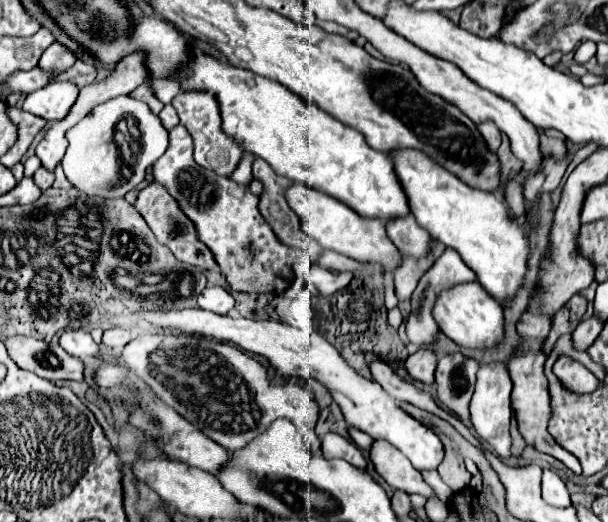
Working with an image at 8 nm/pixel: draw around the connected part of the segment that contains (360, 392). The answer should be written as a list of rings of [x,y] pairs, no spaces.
[[[140,309],[134,313],[136,317],[160,325],[166,329],[178,329],[184,335],[202,335],[216,341],[228,341],[236,347],[266,357],[274,369],[278,369],[278,377],[314,377],[324,383],[334,401],[340,405],[344,419],[350,427],[368,433],[374,441],[388,441],[398,451],[402,451],[418,471],[432,471],[444,461],[444,445],[438,435],[416,421],[412,415],[402,411],[392,397],[376,383],[368,381],[358,375],[348,363],[340,357],[340,353],[316,331],[302,333],[280,321],[254,321],[246,317],[230,317],[230,315],[216,315],[202,309]]]

